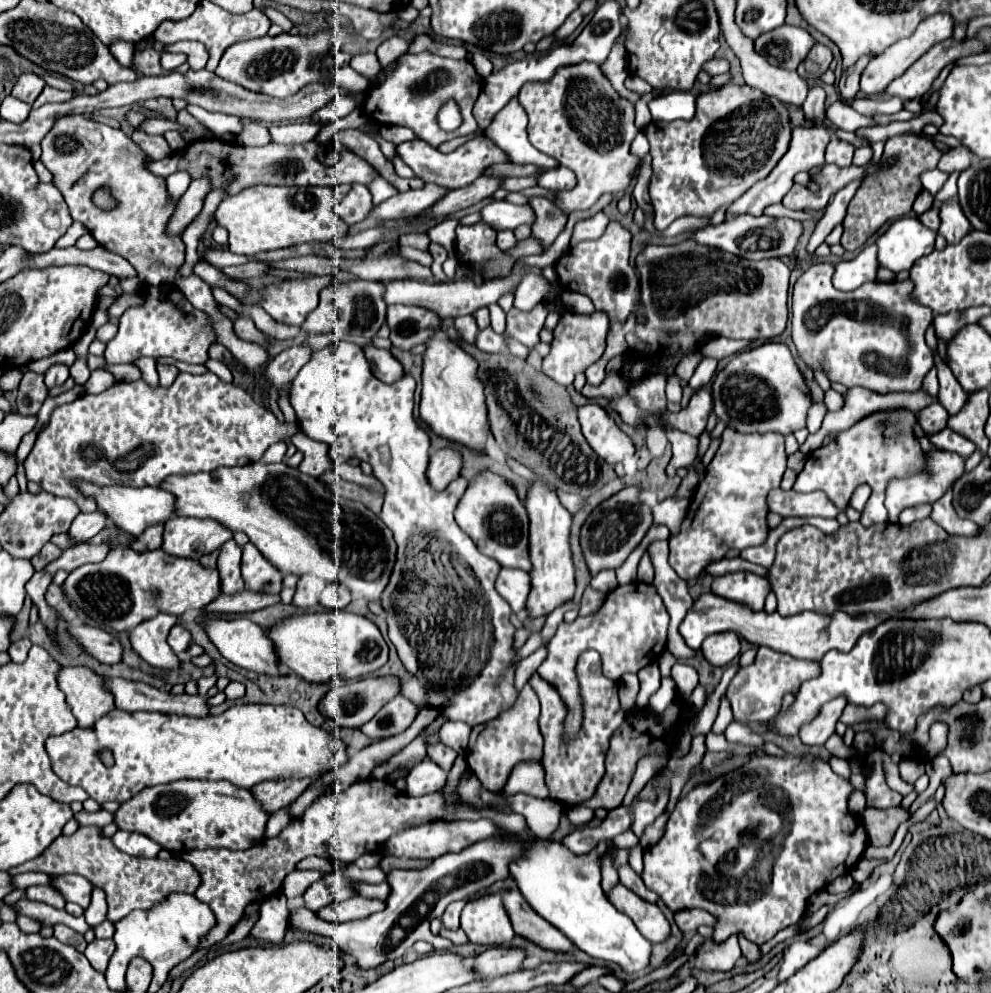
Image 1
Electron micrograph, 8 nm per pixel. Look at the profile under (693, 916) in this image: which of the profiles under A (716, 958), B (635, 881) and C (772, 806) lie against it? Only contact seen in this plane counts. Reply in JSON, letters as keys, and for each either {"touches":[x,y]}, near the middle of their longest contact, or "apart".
{"A":{"touches":[705,925]},"B":"apart","C":{"touches":[704,910]}}

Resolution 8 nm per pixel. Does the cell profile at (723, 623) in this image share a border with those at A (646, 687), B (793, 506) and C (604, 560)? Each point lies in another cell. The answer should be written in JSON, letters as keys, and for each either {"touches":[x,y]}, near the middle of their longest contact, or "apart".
{"A":"apart","B":"apart","C":"apart"}

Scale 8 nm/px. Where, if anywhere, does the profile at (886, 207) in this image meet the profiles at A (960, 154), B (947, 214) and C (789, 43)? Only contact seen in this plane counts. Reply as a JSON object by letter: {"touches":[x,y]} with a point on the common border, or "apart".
{"A":{"touches":[939,160]},"B":"apart","C":"apart"}

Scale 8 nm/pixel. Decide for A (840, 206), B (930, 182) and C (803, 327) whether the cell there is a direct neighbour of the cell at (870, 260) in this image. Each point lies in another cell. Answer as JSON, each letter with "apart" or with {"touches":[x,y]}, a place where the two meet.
{"A":"apart","B":"apart","C":{"touches":[843,290]}}

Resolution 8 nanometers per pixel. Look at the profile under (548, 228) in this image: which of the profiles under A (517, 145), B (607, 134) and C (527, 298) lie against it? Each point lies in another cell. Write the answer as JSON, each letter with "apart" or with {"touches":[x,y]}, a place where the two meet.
{"A":"apart","B":{"touches":[559,209]},"C":"apart"}

